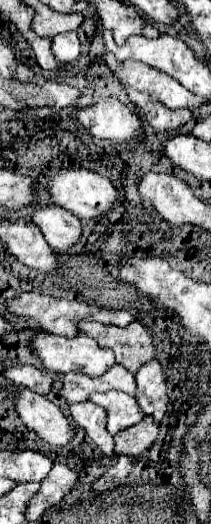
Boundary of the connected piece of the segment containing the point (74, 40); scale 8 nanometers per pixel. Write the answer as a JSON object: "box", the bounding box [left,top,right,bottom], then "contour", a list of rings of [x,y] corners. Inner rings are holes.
{"box":[52,32,80,62],"contour":[[[66,32],[52,38],[52,52],[60,62],[76,60],[76,54],[80,54],[80,40],[76,32]]]}

